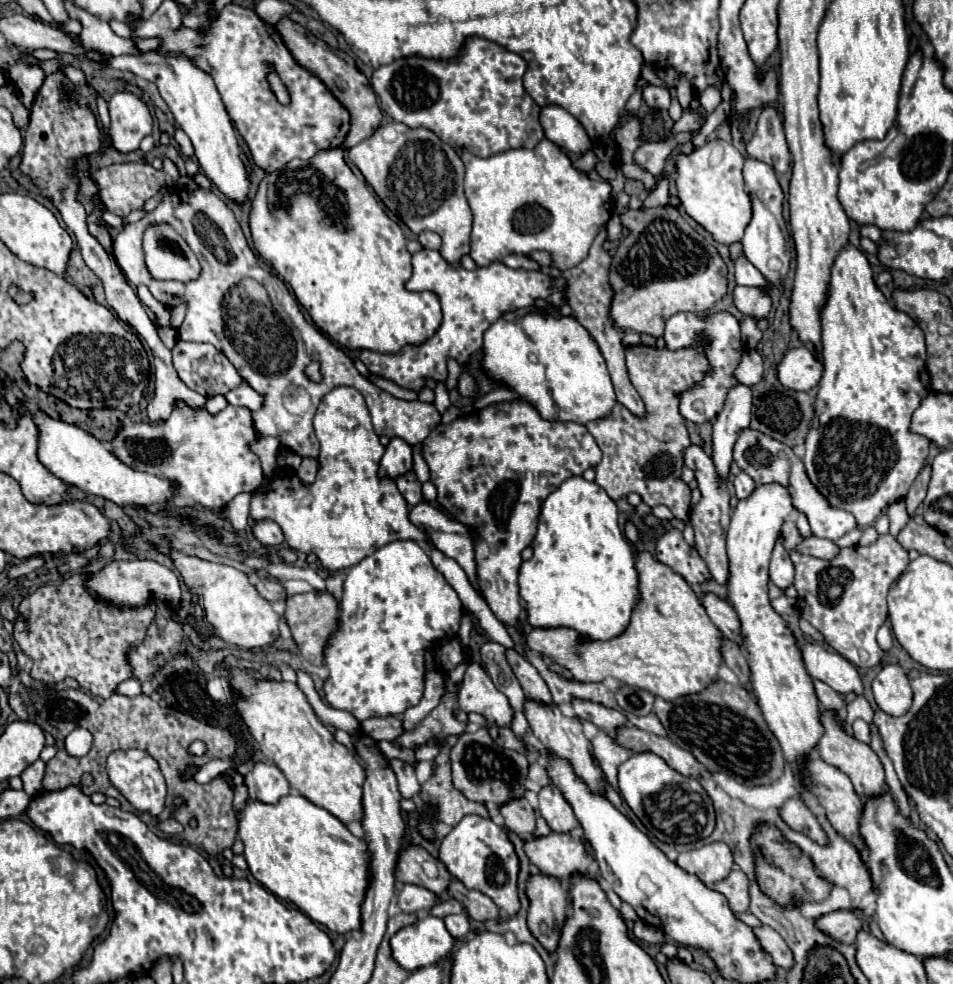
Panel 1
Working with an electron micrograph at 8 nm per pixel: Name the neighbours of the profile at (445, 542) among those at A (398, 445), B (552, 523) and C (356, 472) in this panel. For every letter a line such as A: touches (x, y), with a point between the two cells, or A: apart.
A: apart
B: apart
C: touches (421, 528)

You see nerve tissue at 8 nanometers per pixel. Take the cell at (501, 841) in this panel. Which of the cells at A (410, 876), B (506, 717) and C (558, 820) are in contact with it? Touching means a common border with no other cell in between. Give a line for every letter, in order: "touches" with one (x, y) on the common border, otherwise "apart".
A: touches (446, 867)
B: apart
C: apart

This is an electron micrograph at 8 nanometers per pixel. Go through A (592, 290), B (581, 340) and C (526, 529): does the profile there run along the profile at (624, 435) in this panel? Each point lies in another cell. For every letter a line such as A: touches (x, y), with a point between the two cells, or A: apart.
A: touches (635, 391)
B: touches (602, 417)
C: touches (597, 444)

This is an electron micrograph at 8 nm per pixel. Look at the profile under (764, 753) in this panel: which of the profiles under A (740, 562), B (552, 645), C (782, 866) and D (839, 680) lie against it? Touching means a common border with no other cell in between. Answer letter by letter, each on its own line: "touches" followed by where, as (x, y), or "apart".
A: touches (771, 731)
B: touches (685, 695)
C: apart
D: apart

